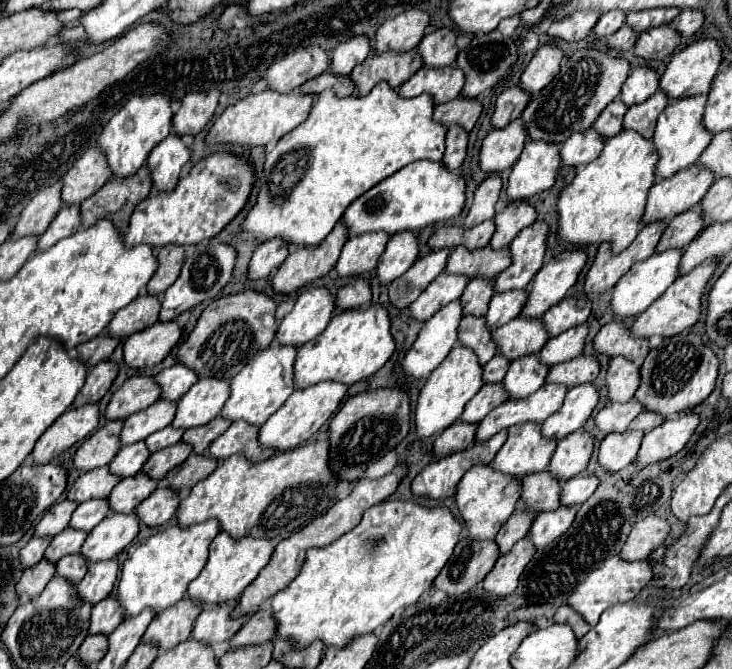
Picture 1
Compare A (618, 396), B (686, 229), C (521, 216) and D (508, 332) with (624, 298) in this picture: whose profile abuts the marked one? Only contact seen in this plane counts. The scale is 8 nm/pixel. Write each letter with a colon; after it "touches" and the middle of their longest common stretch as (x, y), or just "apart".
A: apart
B: touches (668, 250)
C: apart
D: apart

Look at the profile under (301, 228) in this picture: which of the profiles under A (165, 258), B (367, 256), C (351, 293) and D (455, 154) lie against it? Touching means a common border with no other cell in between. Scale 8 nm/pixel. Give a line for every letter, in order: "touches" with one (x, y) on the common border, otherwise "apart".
A: apart
B: apart
C: apart
D: touches (444, 144)

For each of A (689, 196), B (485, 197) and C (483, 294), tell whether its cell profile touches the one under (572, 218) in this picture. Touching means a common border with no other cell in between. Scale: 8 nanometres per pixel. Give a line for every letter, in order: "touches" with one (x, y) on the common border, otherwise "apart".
A: touches (645, 202)
B: apart
C: apart

